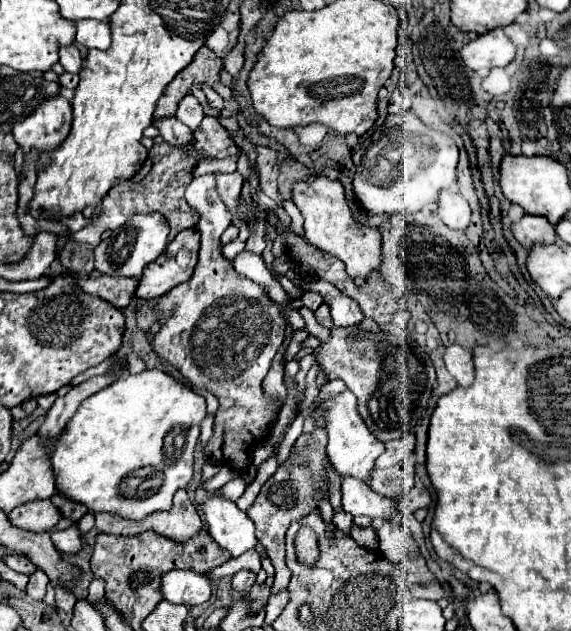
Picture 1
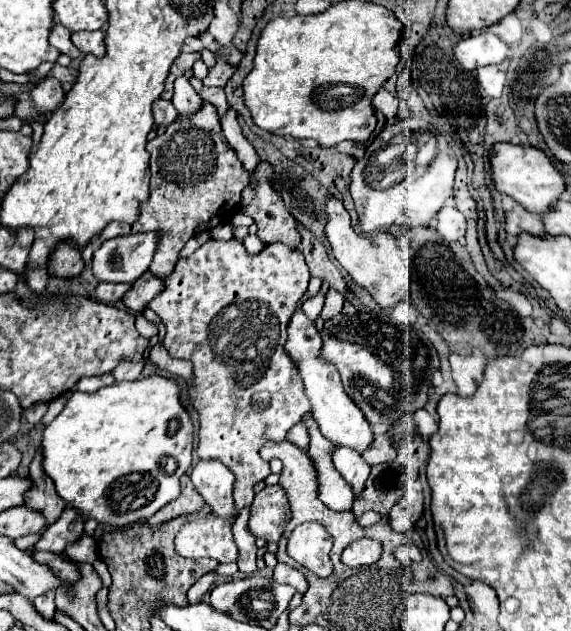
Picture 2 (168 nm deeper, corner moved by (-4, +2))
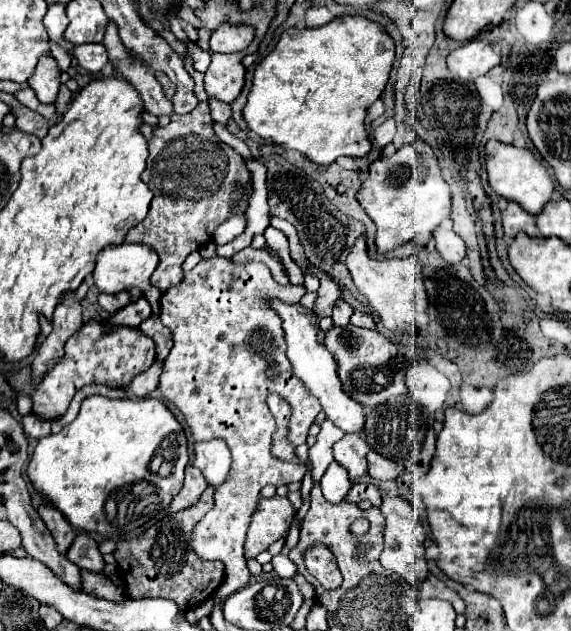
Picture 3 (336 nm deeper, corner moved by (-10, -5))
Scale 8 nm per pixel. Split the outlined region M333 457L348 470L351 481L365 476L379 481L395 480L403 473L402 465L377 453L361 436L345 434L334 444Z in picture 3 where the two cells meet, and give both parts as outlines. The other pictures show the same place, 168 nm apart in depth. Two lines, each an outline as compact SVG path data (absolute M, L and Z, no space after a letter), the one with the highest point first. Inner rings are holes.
M345 434L340 441L333 446L333 457L341 467L348 470L351 481L358 481L368 473L368 461L366 454L369 444L361 436Z
M369 448L366 454L368 461L369 477L374 480L388 481L389 479L397 479L403 473L403 466L391 461L387 457L377 453L375 449Z

